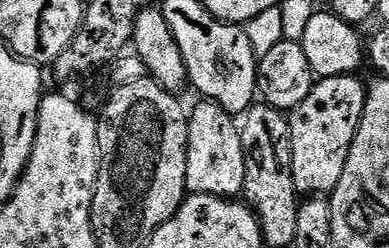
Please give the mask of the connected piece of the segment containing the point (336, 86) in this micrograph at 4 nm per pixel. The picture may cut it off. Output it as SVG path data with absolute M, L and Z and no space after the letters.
M340 74L338 78L323 78L313 83L313 91L288 115L289 143L291 144L291 172L293 183L301 196L329 196L339 184L339 176L343 176L345 161L349 155L351 144L355 140L355 132L361 123L365 107L366 83L360 82L357 76Z

